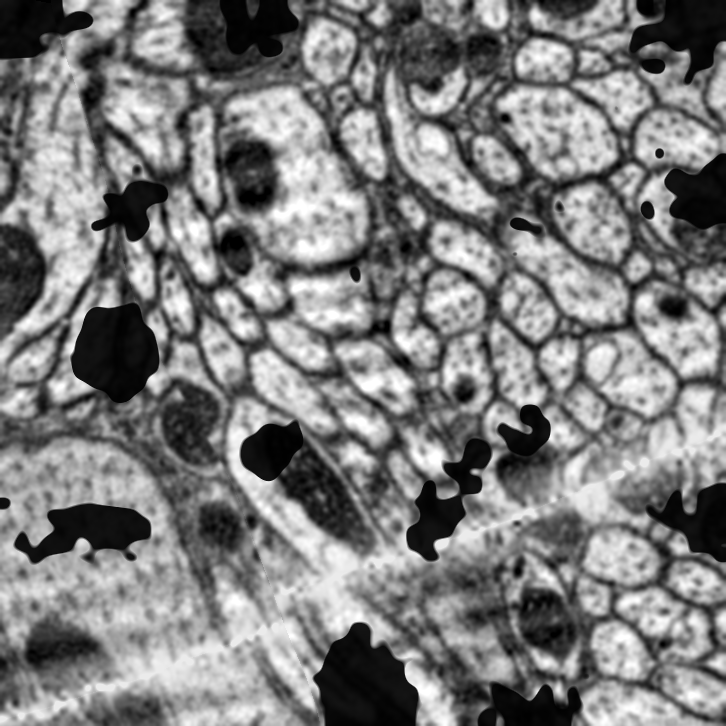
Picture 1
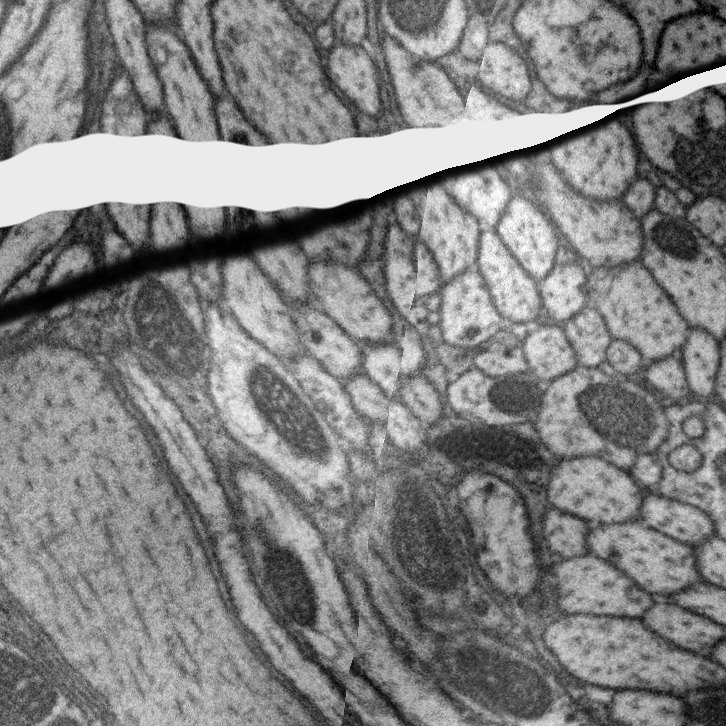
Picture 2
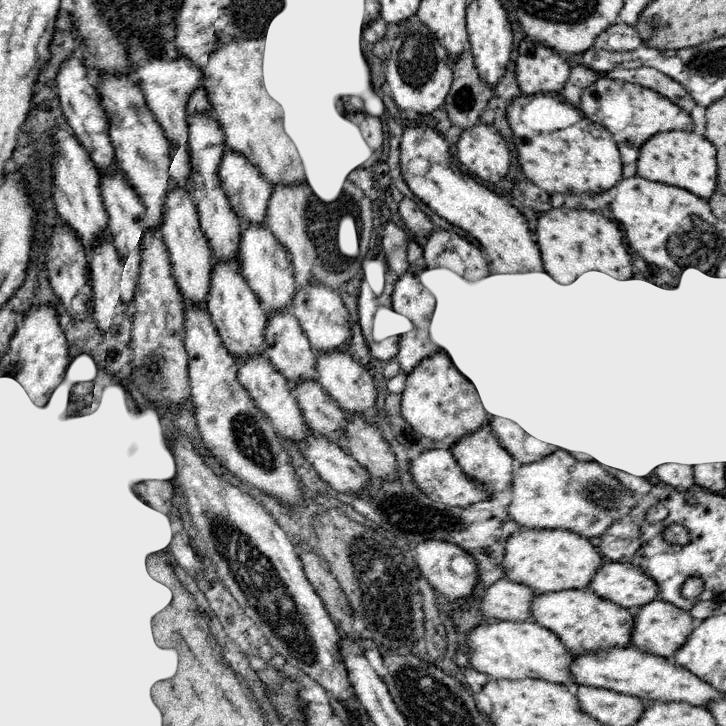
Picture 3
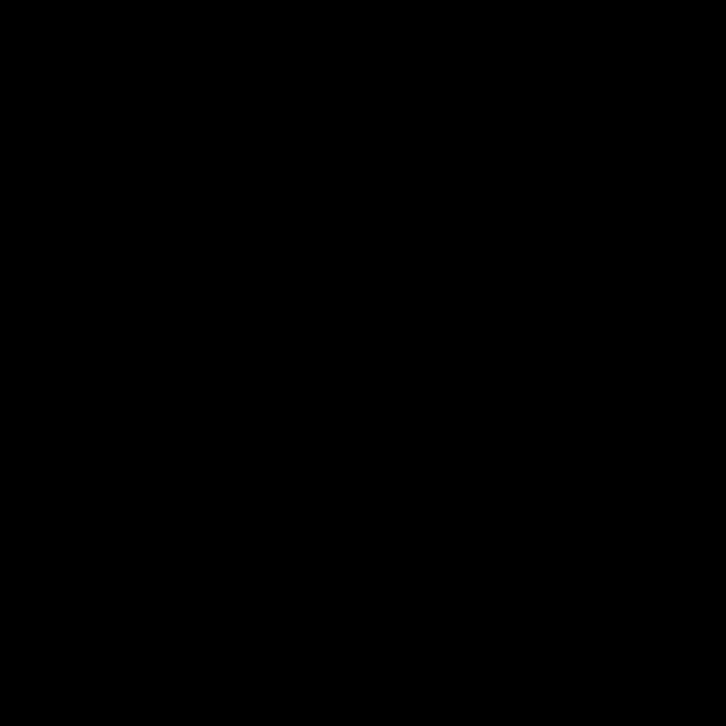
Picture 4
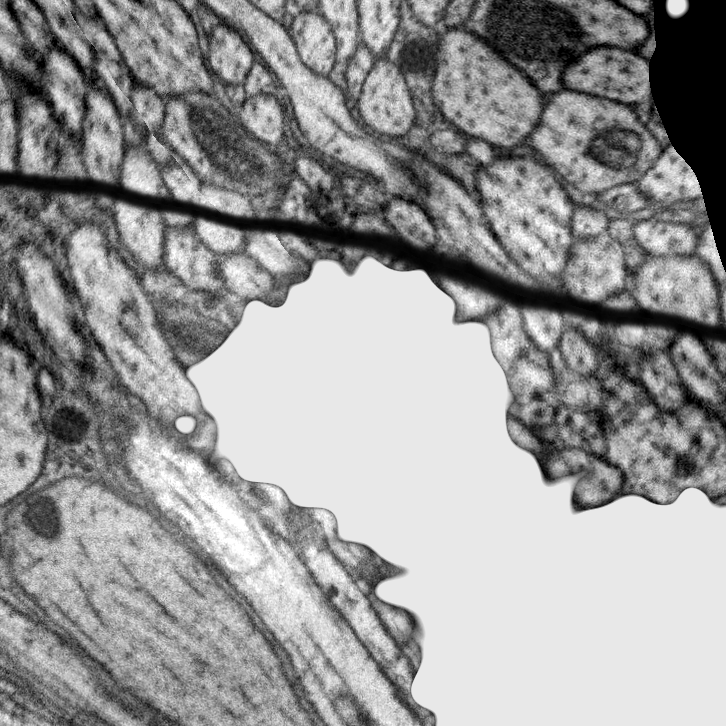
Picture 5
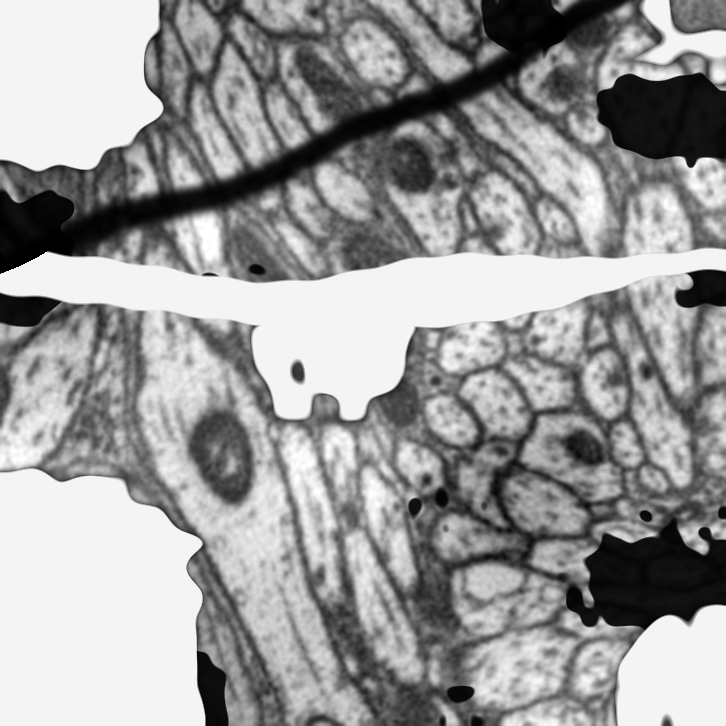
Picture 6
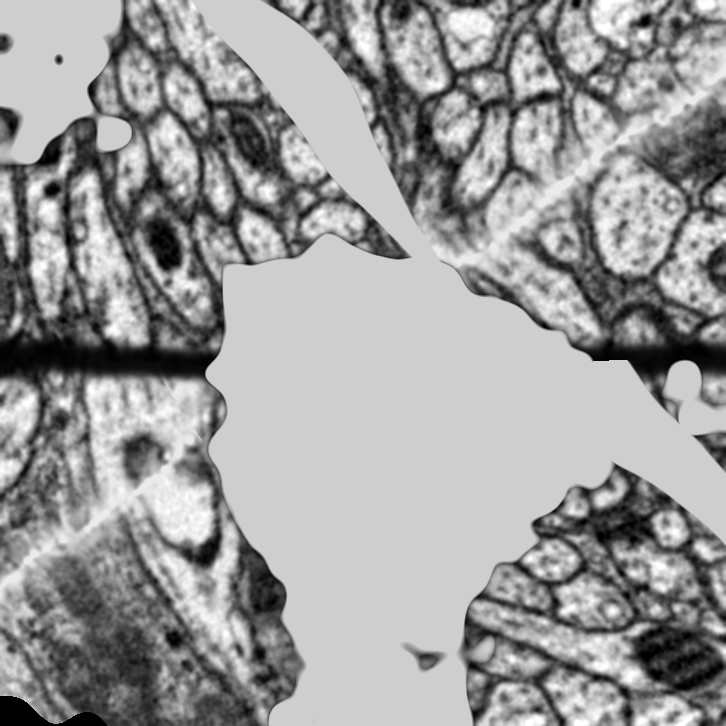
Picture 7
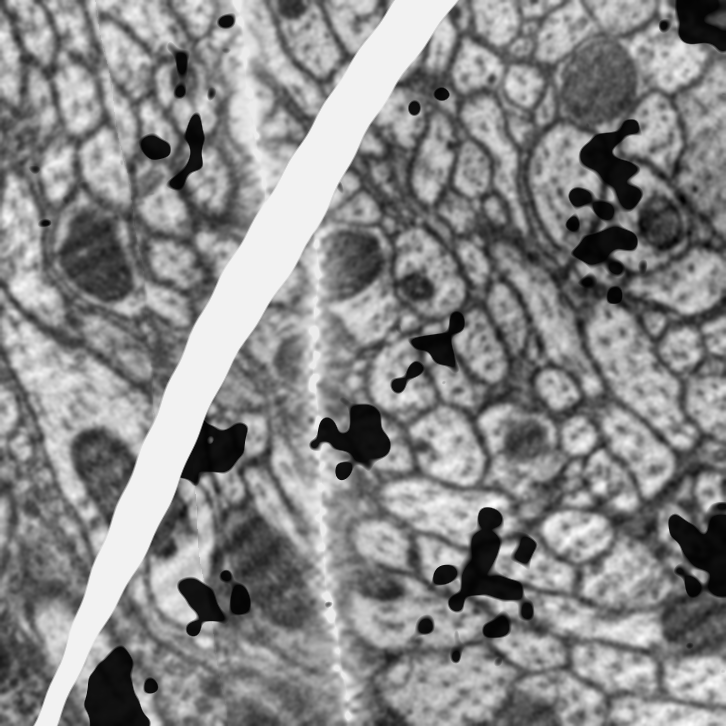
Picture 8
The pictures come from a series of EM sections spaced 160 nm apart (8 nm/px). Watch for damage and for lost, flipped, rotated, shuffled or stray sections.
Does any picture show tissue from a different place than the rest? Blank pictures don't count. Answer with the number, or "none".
none

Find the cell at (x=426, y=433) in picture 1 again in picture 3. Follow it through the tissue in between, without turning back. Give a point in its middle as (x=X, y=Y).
(x=349, y=384)

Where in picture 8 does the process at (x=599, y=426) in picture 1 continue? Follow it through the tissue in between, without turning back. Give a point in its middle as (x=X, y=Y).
(x=579, y=437)

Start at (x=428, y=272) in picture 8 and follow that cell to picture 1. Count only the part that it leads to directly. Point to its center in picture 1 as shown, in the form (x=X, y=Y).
(x=517, y=379)

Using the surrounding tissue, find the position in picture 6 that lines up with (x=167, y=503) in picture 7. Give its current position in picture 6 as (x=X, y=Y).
(x=205, y=463)

